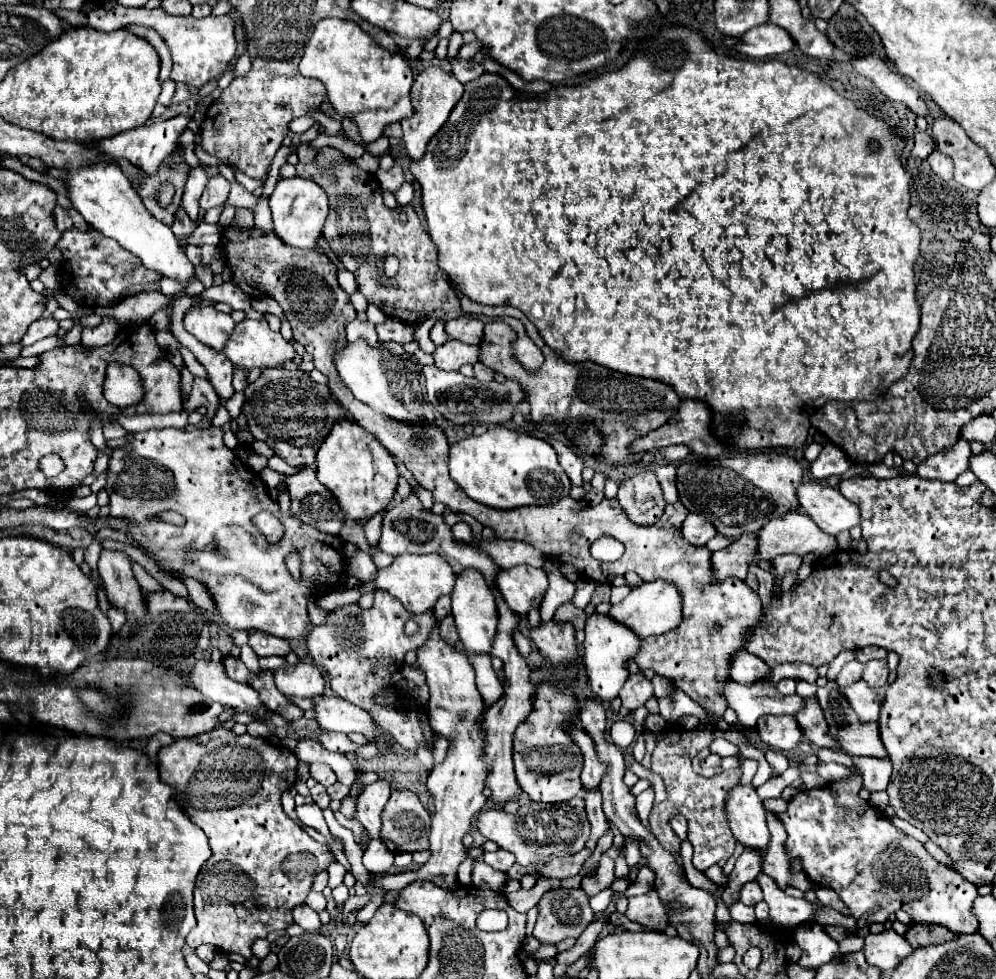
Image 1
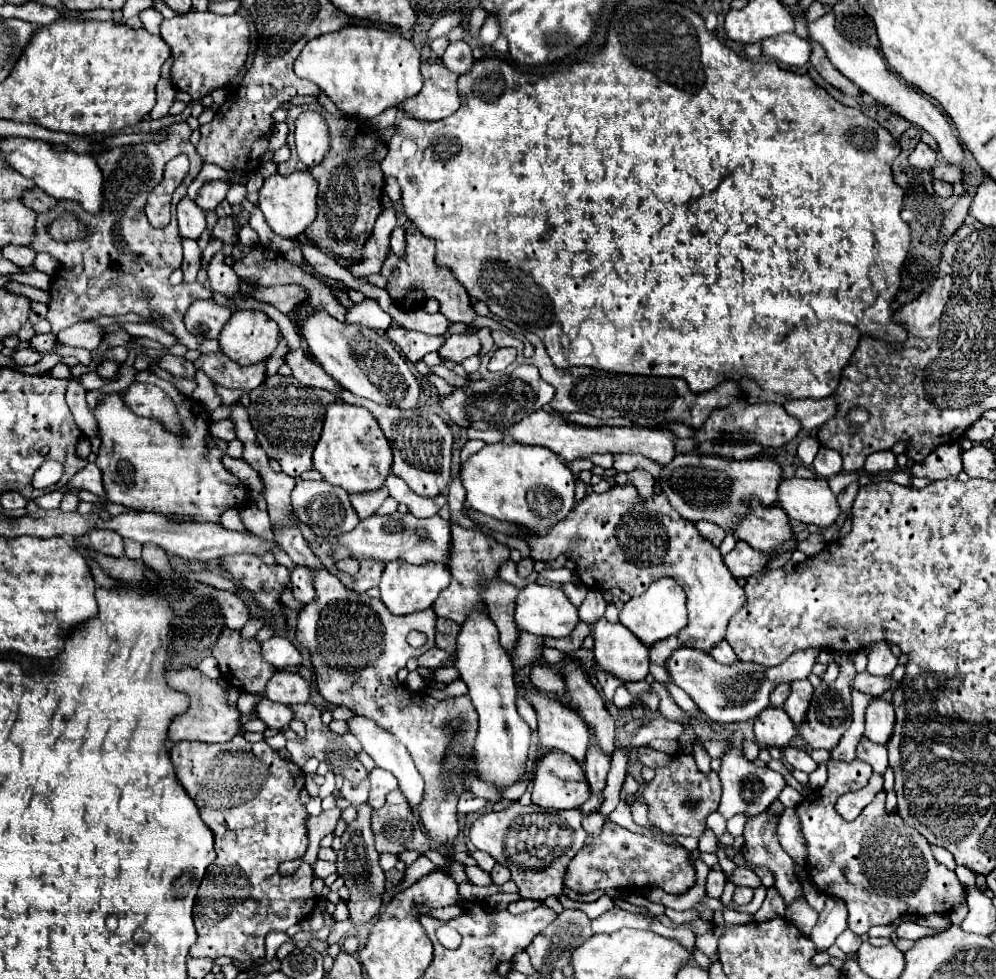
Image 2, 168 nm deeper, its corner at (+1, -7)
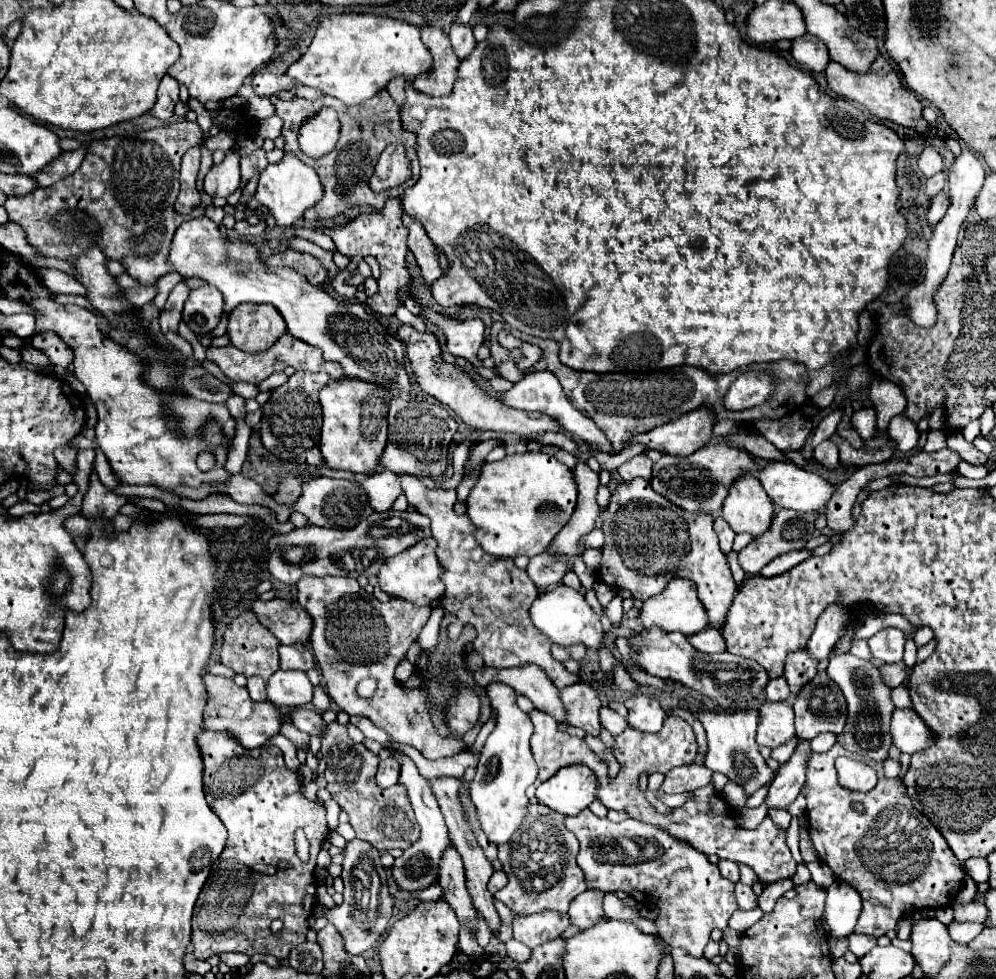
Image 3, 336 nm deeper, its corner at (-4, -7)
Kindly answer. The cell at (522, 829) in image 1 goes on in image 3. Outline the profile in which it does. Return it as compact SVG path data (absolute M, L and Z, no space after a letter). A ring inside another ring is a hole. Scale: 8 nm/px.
M541 803L529 805L529 813L513 839L499 847L499 861L509 881L495 893L495 899L505 903L513 913L531 915L547 909L565 913L569 909L569 903L587 889L585 875L575 861L579 853L579 841L563 821L565 815L559 815ZM519 867L533 875L531 883L519 883Z

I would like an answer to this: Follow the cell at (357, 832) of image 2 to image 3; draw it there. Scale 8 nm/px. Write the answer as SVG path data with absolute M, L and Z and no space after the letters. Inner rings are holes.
M353 839L345 847L345 861L343 861L343 897L345 901L339 907L333 907L327 913L329 923L337 927L343 937L345 951L349 955L363 955L367 949L377 947L385 937L393 913L393 899L387 889L387 875L379 861L379 851L365 841Z

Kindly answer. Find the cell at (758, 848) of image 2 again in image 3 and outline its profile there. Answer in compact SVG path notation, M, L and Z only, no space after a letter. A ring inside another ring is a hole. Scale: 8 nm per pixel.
M799 741L795 753L787 763L783 763L773 779L773 785L769 787L765 803L769 807L787 807L801 791L805 783L805 767L809 761L809 755L813 755L809 741Z

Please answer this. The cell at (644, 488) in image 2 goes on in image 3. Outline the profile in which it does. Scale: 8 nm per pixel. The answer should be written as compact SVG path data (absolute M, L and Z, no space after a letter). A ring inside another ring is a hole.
M637 455L631 461L623 463L617 471L619 471L623 481L631 481L635 477L643 477L643 479L649 481L651 479L651 467L653 467L653 463L647 455Z

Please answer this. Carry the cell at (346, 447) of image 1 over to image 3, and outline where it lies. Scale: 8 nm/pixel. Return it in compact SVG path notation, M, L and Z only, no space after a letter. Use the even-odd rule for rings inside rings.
M331 379L319 391L323 413L321 427L321 453L331 469L345 469L353 473L373 473L387 443L387 413L393 399L387 387L365 383L363 379Z

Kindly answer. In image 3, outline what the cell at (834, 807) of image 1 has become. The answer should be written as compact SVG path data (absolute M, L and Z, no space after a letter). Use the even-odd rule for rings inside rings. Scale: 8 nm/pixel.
M835 743L827 753L815 753L807 765L807 781L805 781L805 787L801 789L801 793L807 799L809 833L811 833L813 845L819 853L819 859L833 869L837 879L853 883L853 887L857 887L857 891L863 897L863 911L859 915L855 931L873 935L873 937L881 937L887 931L893 931L901 917L911 915L919 909L945 905L947 903L945 899L949 899L949 895L953 895L957 891L961 879L965 877L965 869L963 869L961 861L953 855L951 847L945 843L945 837L939 835L935 825L925 815L915 811L915 807L905 791L903 779L885 777L883 761L869 759L865 763L871 765L879 775L879 783L875 785L875 789L867 791L867 793L855 793L855 791L843 789L837 783L837 771L833 765L839 755L849 755L849 751L845 751L845 747ZM853 803L861 803L865 807L865 811L855 811Z

